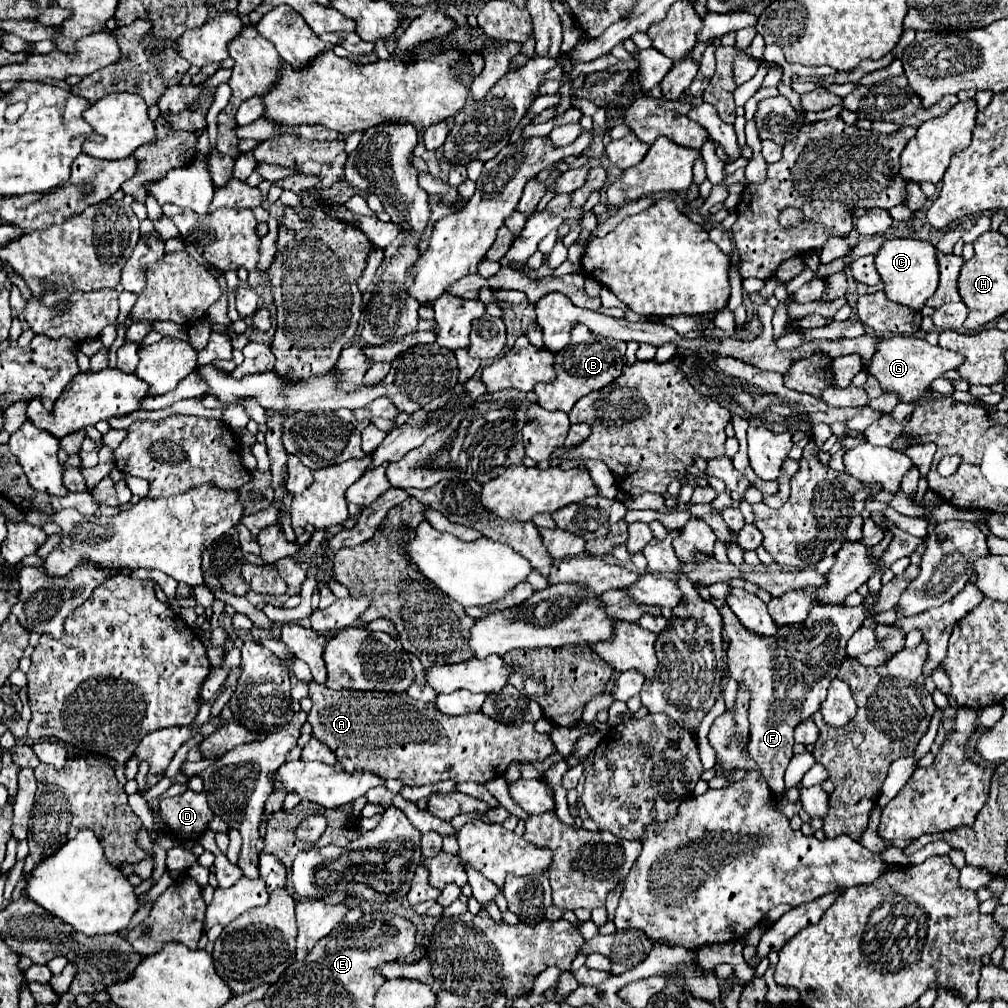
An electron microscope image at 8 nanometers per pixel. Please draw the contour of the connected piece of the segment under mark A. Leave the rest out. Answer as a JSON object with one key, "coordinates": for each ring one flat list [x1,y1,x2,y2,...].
{"coordinates":[[309,684,309,698,313,702,311,712,307,714,307,722,313,726,313,736,327,744,337,760,343,764,347,772,375,772,383,778,399,778,407,786,425,786,437,784,443,780,455,782,481,782,505,774,507,766,515,762,533,762,543,760,555,752,555,746,547,734,535,732,533,724,507,726,491,720,483,712,467,714,467,716,447,716,439,712,433,702,419,702,399,692,355,692,349,688,331,690,327,684]]}

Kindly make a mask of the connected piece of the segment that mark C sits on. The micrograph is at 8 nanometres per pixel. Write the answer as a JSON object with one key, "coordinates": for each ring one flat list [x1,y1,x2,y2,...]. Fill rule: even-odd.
{"coordinates":[[915,238,887,240,875,256,875,266,883,282,887,284,885,286,887,298,897,304,905,304,913,310,921,310,925,306,925,300,939,286,939,266,937,266,935,246,925,240,915,240]]}

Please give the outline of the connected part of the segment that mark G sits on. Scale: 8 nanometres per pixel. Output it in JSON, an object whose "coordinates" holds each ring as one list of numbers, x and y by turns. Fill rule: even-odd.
{"coordinates":[[891,336,877,338,875,354,869,360,863,360,863,370,875,376,881,382,883,394,895,394,901,402,915,402,929,390,929,384,939,378,945,370,957,368,963,358,957,352,945,350,941,346,931,346,915,336]]}

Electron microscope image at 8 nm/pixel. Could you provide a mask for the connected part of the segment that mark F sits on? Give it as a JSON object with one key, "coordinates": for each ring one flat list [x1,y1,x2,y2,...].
{"coordinates":[[725,604,719,608,719,614,723,618,723,630,731,638,727,658,729,658,729,676,743,684,747,692,751,694,749,700,749,724,751,724,751,736,749,736,749,756,757,762,761,768,763,778,767,780,769,788,775,796,781,796,785,792,783,774,785,768,793,756,793,730,801,720,807,720,819,710,819,704,827,696,829,682,837,676,839,664,845,658,845,644,853,636,853,632,861,626,861,622,869,616,865,612,865,606,847,608,847,606,815,606,811,608,805,622,781,626,775,636,755,636,755,632,747,632,739,624,739,618,731,612,731,608]]}

